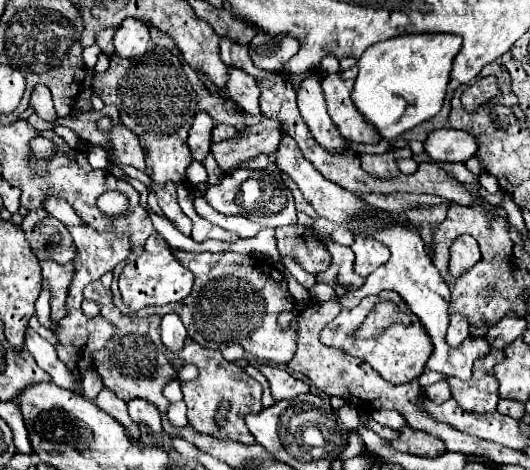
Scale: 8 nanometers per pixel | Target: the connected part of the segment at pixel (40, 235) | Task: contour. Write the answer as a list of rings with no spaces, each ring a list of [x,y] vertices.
[[[48,219],[34,229],[32,251],[38,261],[56,261],[64,265],[74,259],[76,247],[72,243],[72,237],[68,235],[68,229],[64,229],[60,221]]]

